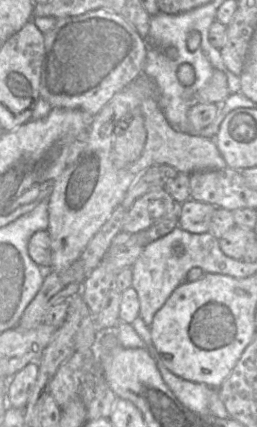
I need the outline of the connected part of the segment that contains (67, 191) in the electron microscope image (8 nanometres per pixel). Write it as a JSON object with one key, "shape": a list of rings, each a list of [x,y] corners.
{"shape":[[[126,87],[116,93],[92,120],[86,146],[77,159],[68,164],[55,181],[49,196],[48,233],[51,239],[51,268],[64,271],[78,260],[92,237],[122,203],[128,189],[136,178],[156,165],[169,165],[179,173],[191,175],[196,172],[221,170],[227,164],[217,148],[215,139],[184,133],[173,128],[155,99],[137,97]]]}

